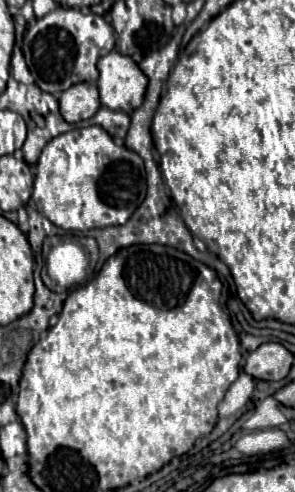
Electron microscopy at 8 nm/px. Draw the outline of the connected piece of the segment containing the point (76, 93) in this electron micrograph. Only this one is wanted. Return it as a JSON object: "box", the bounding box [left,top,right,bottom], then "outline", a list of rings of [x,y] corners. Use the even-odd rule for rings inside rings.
{"box":[60,82,100,122],"outline":[[[80,82],[70,86],[60,96],[60,112],[66,122],[82,122],[92,118],[100,108],[100,96],[94,82]]]}

